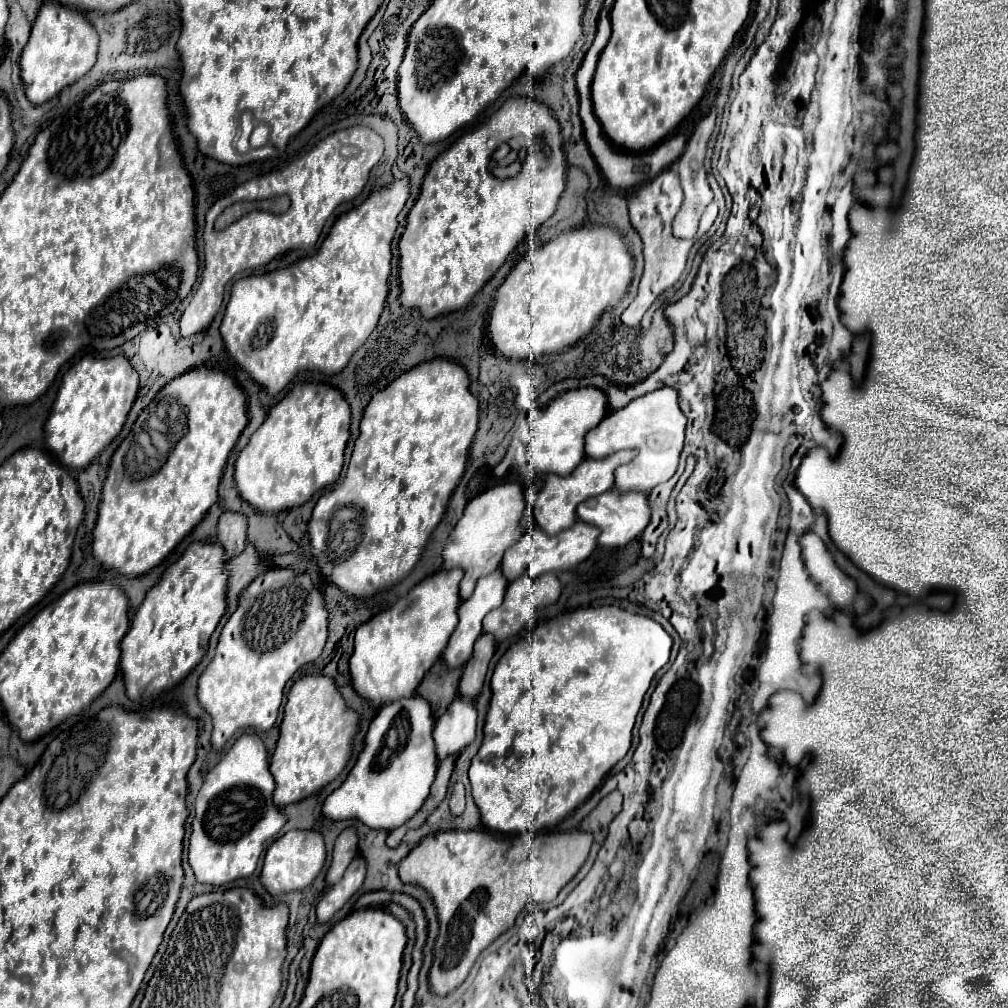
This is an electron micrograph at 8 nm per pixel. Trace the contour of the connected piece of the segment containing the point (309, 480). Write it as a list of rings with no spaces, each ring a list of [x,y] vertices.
[[[297,383],[251,435],[235,461],[241,497],[263,513],[281,513],[305,505],[319,489],[335,483],[343,469],[351,409],[339,389],[323,383]]]

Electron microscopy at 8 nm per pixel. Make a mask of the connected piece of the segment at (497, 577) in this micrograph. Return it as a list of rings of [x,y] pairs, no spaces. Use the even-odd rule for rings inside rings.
[[[497,569],[497,571],[493,571],[491,575],[481,577],[481,579],[477,581],[477,585],[475,585],[473,595],[471,595],[467,601],[461,601],[461,605],[459,605],[459,625],[457,625],[457,629],[453,631],[449,643],[447,643],[445,651],[443,651],[443,661],[445,661],[445,665],[447,665],[449,669],[461,669],[461,667],[467,663],[467,659],[471,657],[471,651],[473,651],[473,643],[475,643],[477,637],[481,635],[481,621],[483,621],[483,617],[485,617],[489,611],[501,607],[505,589],[507,589],[507,579],[503,579],[503,573]]]

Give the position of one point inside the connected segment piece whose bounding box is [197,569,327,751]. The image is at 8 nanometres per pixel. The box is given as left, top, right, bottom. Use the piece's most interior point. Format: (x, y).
(280, 625)

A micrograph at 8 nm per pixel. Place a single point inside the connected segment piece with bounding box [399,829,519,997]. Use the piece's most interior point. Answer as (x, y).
(454, 867)

